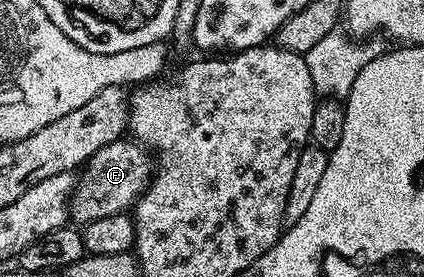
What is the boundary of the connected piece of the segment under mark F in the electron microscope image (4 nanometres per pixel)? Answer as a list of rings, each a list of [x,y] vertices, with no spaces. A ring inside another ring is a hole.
[[[121,138],[110,142],[110,146],[102,146],[102,150],[90,157],[79,173],[68,206],[71,223],[85,226],[100,218],[122,215],[135,209],[136,201],[144,195],[153,175],[153,157],[135,139]]]

